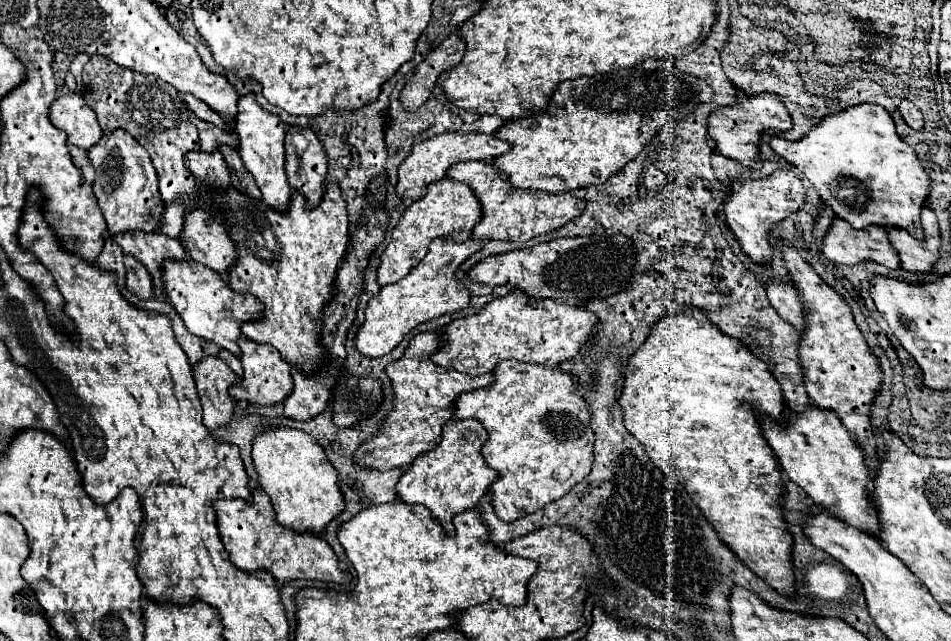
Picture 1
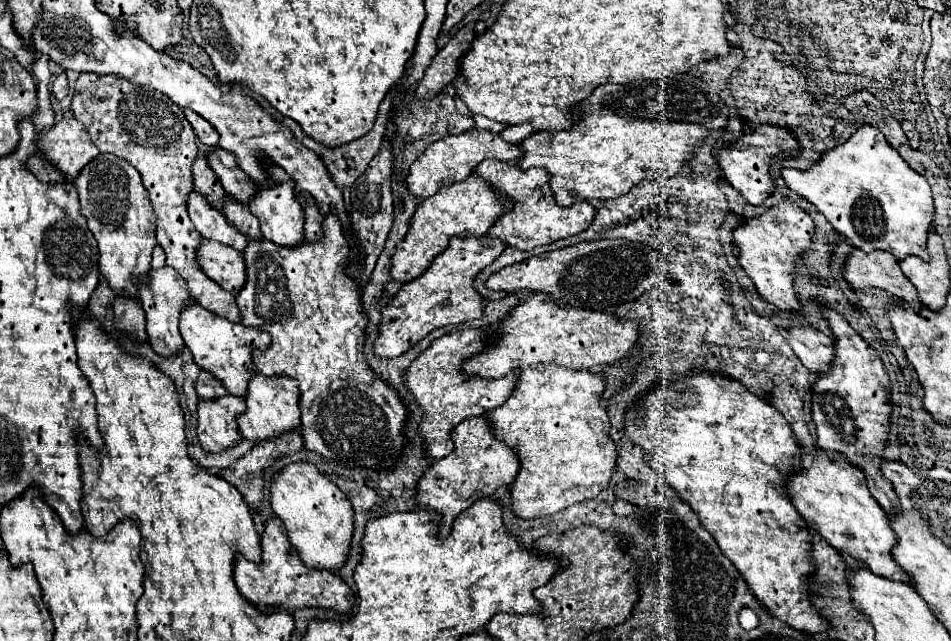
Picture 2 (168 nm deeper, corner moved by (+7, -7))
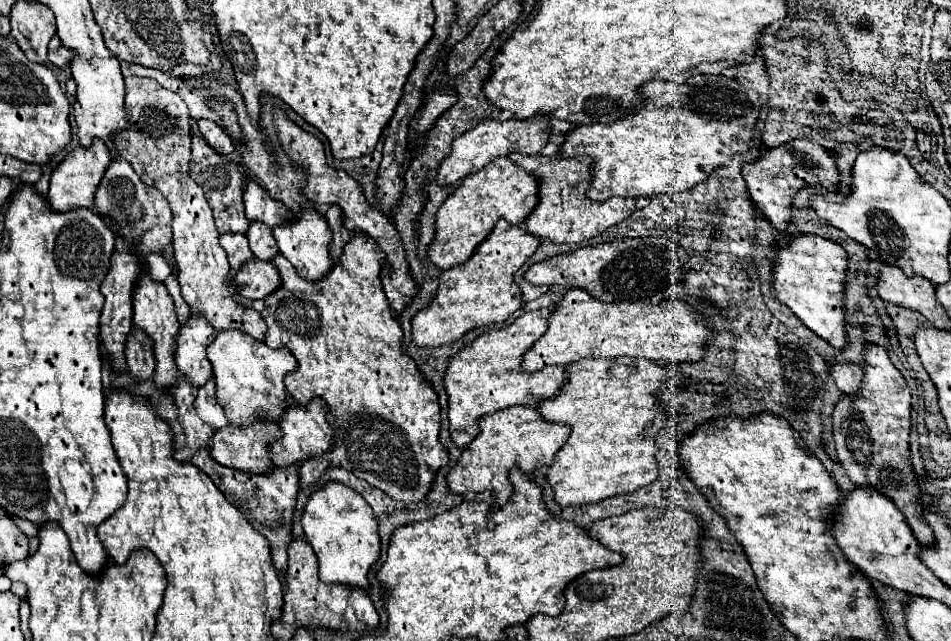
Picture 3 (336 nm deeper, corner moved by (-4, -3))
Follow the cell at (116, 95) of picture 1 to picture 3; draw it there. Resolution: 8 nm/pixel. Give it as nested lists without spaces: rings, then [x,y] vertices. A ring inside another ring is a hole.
[[[125,77],[127,97],[125,111],[129,113],[131,127],[115,135],[115,147],[123,159],[127,159],[147,185],[157,187],[173,211],[173,247],[175,261],[179,265],[179,285],[181,295],[191,311],[201,311],[205,319],[215,327],[215,331],[239,329],[257,341],[265,341],[265,321],[255,309],[241,309],[227,285],[225,277],[229,273],[229,263],[225,249],[219,245],[219,233],[213,221],[211,207],[205,199],[201,187],[189,177],[187,167],[191,159],[191,131],[189,131],[189,109],[185,101],[161,87],[153,79]]]

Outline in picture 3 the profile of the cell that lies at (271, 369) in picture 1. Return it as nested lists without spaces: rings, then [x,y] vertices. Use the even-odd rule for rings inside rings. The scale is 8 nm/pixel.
[[[315,397],[309,405],[301,407],[297,403],[291,403],[291,407],[283,413],[281,417],[281,431],[283,437],[279,441],[275,441],[269,449],[269,455],[273,459],[273,463],[281,469],[289,469],[293,465],[301,465],[303,461],[311,459],[311,457],[321,457],[323,453],[331,451],[331,443],[333,443],[333,427],[327,423],[327,405],[323,403],[321,397]]]

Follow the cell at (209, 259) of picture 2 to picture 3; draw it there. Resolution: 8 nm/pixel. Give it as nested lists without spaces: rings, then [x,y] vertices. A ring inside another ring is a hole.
[[[251,259],[249,263],[245,263],[235,273],[235,281],[237,281],[239,293],[253,301],[265,299],[273,291],[277,291],[277,287],[281,287],[277,267],[273,267],[273,263],[265,263],[265,261],[257,261],[257,259]]]

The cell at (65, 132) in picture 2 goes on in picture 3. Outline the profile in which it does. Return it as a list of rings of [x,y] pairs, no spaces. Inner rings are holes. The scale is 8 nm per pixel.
[[[103,141],[93,143],[93,147],[77,147],[65,161],[53,171],[51,175],[51,185],[47,193],[47,203],[53,207],[57,213],[65,213],[77,207],[93,209],[95,205],[95,191],[101,183],[101,175],[105,175],[105,167],[111,163],[111,153],[105,147]]]

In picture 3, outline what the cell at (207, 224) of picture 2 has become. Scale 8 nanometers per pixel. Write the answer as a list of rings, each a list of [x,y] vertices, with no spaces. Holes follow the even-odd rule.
[[[229,233],[229,235],[221,235],[219,237],[221,247],[227,251],[227,259],[229,259],[229,267],[231,271],[239,271],[239,267],[243,267],[245,261],[253,259],[253,253],[249,249],[249,241],[245,235],[239,233]]]

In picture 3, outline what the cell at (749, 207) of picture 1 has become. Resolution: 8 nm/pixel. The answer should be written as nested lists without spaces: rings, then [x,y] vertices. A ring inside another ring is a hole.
[[[795,235],[785,247],[775,247],[775,293],[813,333],[835,349],[847,347],[845,335],[845,283],[849,259],[841,245],[817,235]]]

